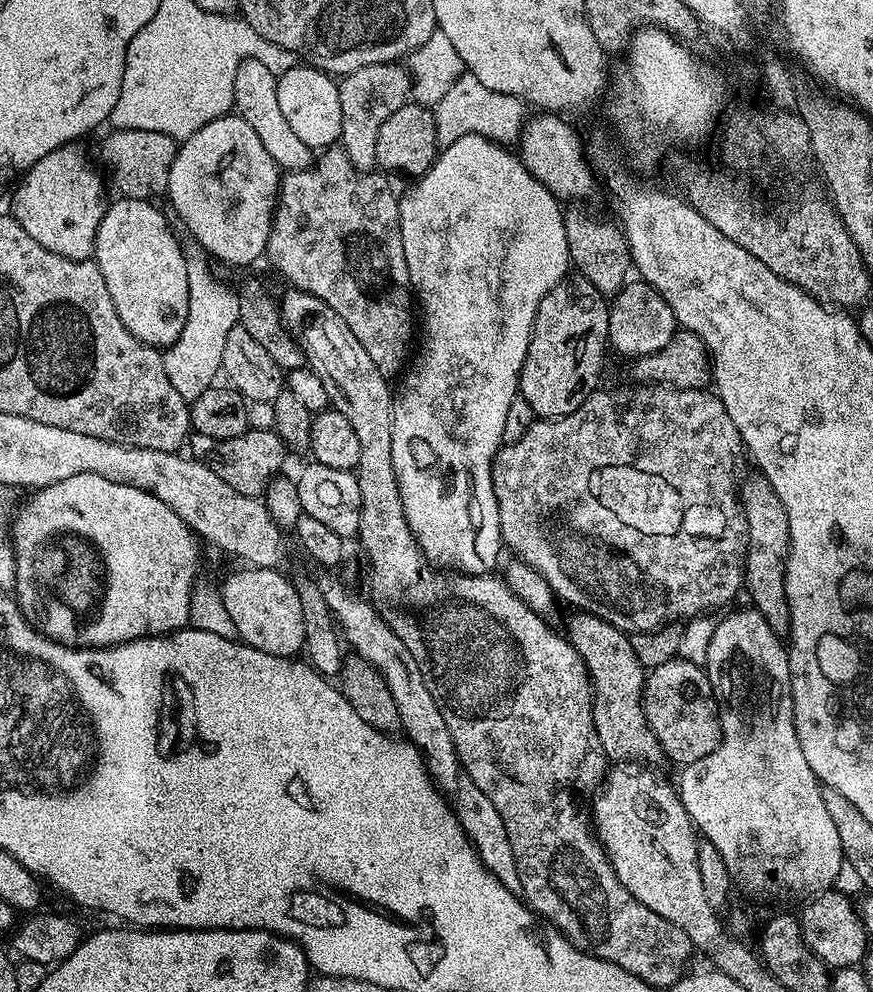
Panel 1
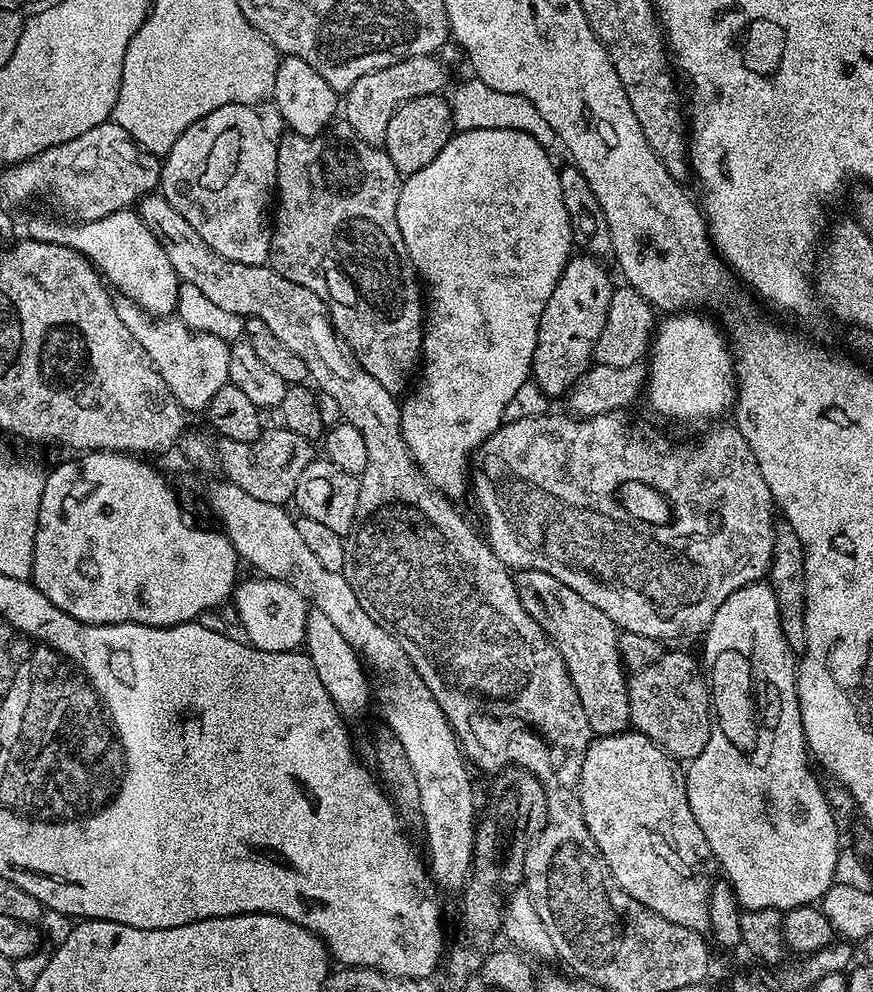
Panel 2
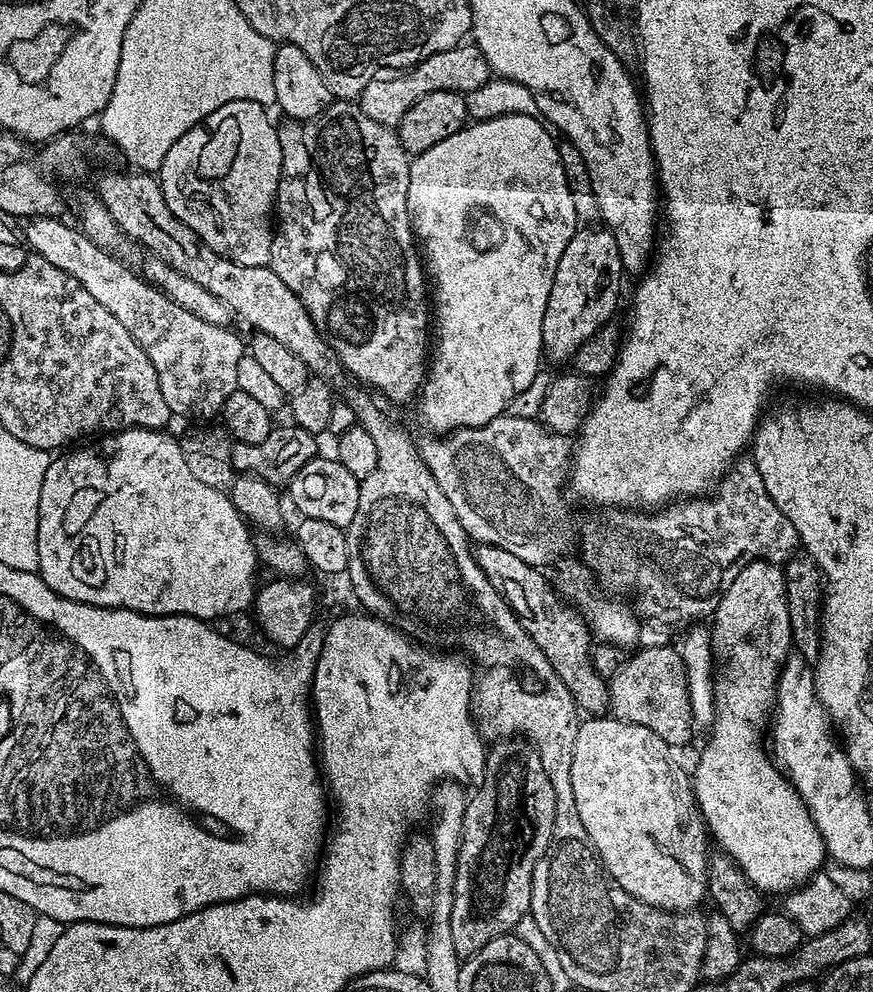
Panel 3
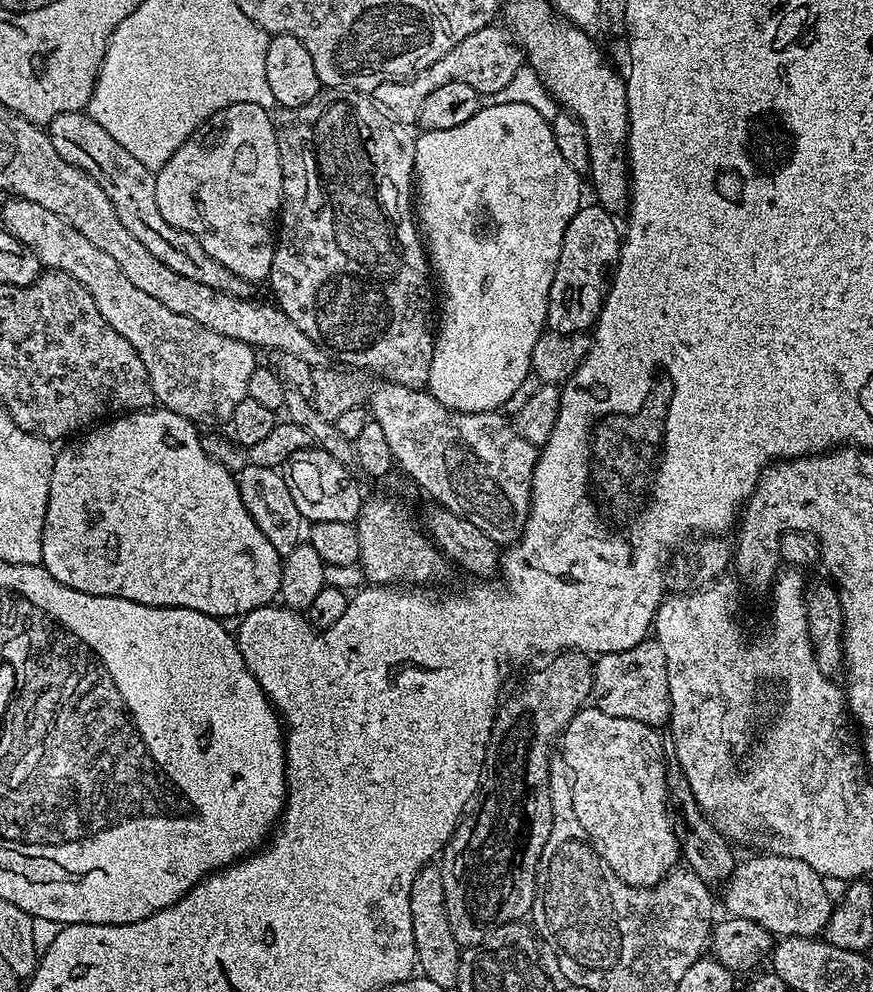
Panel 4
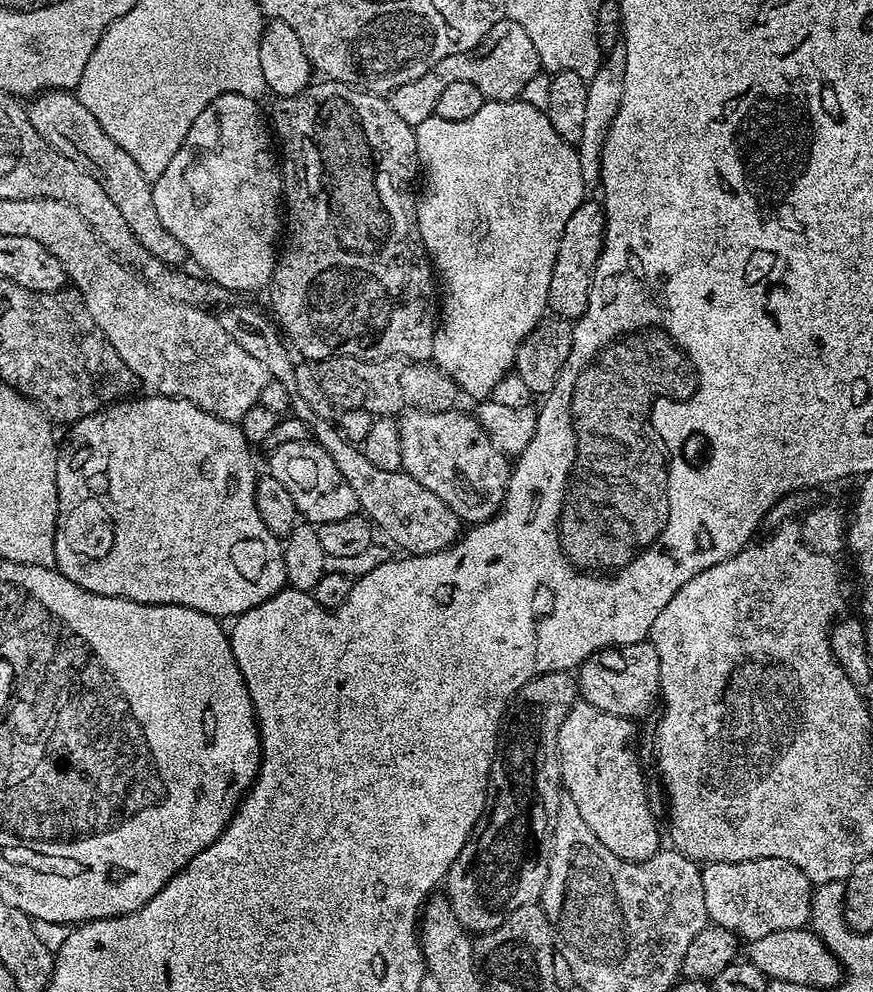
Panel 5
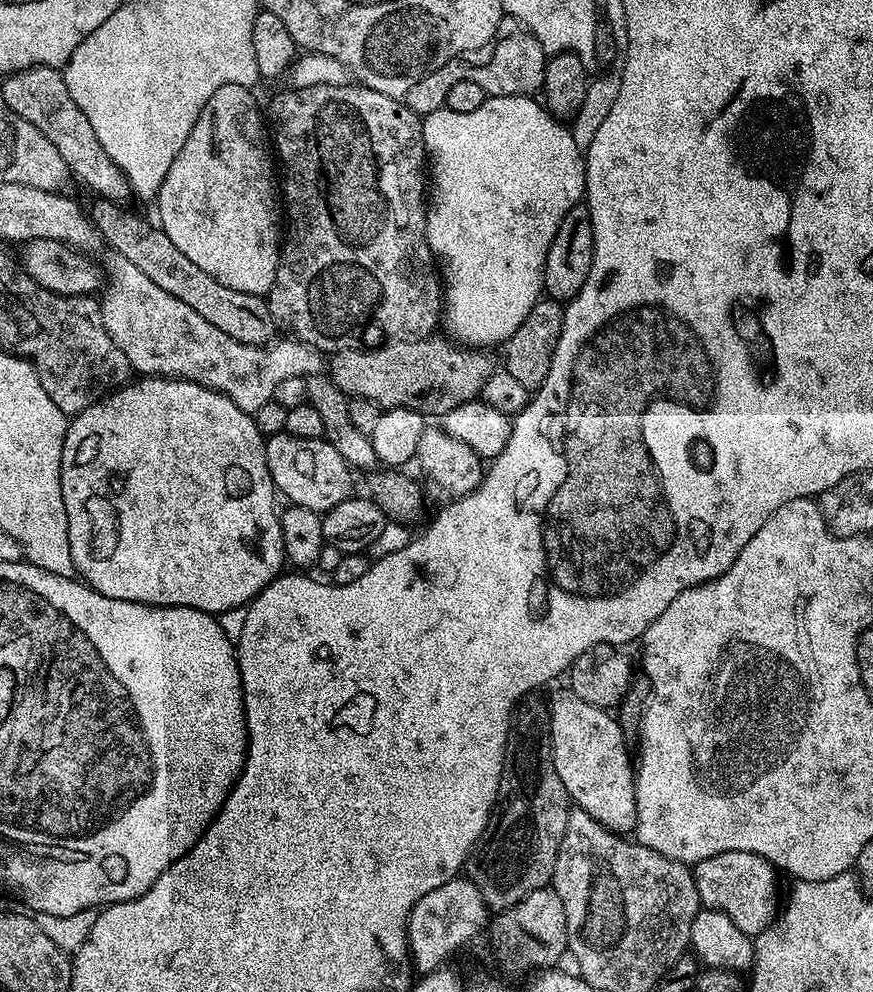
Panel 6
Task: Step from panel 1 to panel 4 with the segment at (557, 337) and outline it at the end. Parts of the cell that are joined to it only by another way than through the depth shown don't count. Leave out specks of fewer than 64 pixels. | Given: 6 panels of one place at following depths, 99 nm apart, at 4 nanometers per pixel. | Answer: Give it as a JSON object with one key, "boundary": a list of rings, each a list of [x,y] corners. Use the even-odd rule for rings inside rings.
{"boundary":[[[599,202],[585,203],[570,218],[562,238],[562,254],[554,270],[554,282],[548,295],[547,327],[554,332],[587,333],[595,325],[608,294],[610,277],[620,257],[621,229],[616,229],[617,217]]]}

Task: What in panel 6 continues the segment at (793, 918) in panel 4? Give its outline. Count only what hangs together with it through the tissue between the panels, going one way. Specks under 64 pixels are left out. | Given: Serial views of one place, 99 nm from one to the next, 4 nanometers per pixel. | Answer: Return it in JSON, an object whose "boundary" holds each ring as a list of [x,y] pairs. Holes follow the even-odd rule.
{"boundary":[[[742,850],[714,854],[705,860],[699,860],[692,868],[692,877],[696,883],[696,889],[700,895],[701,905],[705,908],[713,908],[724,912],[747,936],[755,938],[759,932],[763,932],[778,915],[778,900],[776,904],[776,876],[777,869],[772,867],[770,861],[758,854],[750,854]]]}

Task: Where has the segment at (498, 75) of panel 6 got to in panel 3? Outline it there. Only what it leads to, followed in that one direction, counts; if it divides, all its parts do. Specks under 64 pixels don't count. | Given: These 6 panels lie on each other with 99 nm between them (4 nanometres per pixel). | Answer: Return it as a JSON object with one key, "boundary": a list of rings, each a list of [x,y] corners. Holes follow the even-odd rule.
{"boundary":[[[461,42],[450,50],[430,54],[430,58],[426,58],[421,64],[416,64],[410,69],[372,79],[360,92],[358,103],[366,118],[374,118],[374,122],[395,129],[402,122],[406,110],[410,110],[410,106],[418,102],[418,98],[426,98],[426,94],[434,94],[438,90],[467,94],[482,86],[489,78],[490,69],[479,48],[475,43]]]}

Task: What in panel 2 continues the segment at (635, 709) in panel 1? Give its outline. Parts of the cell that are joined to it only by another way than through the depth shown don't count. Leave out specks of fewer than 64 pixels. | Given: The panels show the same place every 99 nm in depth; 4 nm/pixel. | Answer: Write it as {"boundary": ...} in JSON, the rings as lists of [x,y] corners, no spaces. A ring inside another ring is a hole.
{"boundary":[[[522,568],[515,573],[514,579],[526,614],[530,614],[530,618],[542,626],[562,654],[592,733],[596,736],[613,736],[616,732],[629,731],[628,676],[620,658],[620,637],[616,624],[610,622],[610,618],[606,618],[598,606],[591,605],[586,598],[575,593],[564,582],[559,582],[552,574]]]}

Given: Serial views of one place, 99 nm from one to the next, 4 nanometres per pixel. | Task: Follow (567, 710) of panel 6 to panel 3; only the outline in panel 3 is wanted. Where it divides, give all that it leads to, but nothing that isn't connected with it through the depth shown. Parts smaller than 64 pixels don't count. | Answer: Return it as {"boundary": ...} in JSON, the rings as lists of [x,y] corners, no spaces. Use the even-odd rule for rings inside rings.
{"boundary":[[[600,714],[595,718],[588,718],[581,723],[578,730],[578,738],[574,738],[574,758],[570,762],[570,782],[574,786],[574,806],[578,806],[578,818],[582,818],[582,826],[588,835],[588,843],[596,849],[600,863],[609,876],[616,881],[626,894],[638,898],[644,904],[649,904],[655,908],[661,908],[667,912],[691,912],[700,903],[705,903],[708,894],[708,858],[710,847],[708,848],[710,836],[706,831],[704,817],[700,815],[700,810],[696,806],[696,795],[692,793],[692,782],[689,773],[684,773],[684,768],[675,760],[673,749],[654,730],[646,726],[631,724],[625,720],[617,720],[608,714]]]}

